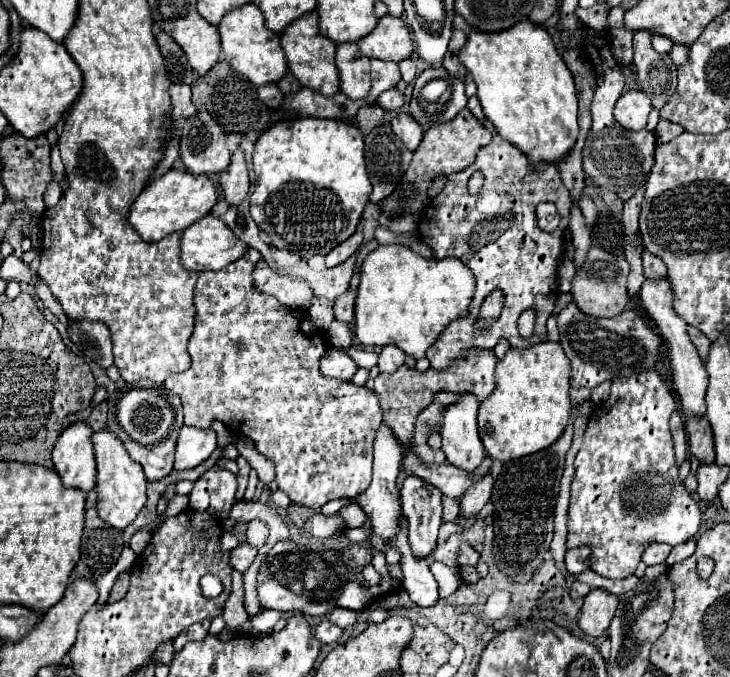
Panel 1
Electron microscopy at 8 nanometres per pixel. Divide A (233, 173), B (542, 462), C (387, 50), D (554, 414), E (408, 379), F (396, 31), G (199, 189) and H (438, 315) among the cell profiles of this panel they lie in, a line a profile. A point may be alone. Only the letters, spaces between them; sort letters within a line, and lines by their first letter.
A
B
C F
D
E
G
H

